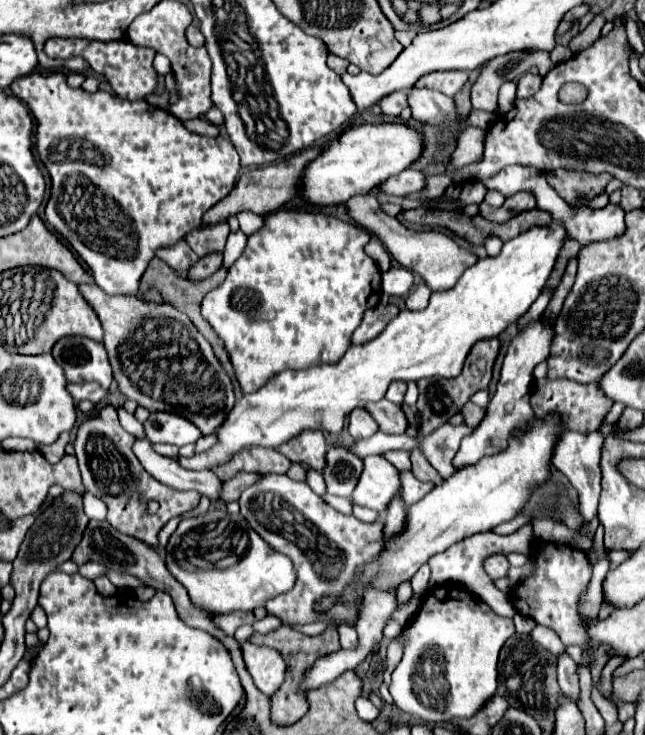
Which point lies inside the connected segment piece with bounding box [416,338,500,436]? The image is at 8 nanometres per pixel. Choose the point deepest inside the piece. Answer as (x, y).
(440, 398)

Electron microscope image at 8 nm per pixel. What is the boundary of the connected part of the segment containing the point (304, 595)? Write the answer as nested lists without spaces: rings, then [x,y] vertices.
[[[264,474],[260,482],[244,490],[240,496],[240,514],[248,524],[280,554],[292,558],[296,566],[296,586],[266,604],[268,614],[280,618],[284,624],[312,624],[312,622],[352,622],[358,618],[356,610],[328,610],[324,618],[312,614],[312,602],[320,594],[340,594],[352,574],[360,574],[360,566],[380,552],[382,520],[364,524],[354,516],[344,516],[328,506],[306,482],[290,480],[286,474]]]

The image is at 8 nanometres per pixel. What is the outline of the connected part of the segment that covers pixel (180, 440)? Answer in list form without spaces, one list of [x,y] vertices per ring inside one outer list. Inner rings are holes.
[[[152,412],[146,420],[146,436],[150,442],[166,442],[166,444],[194,444],[202,434],[198,426],[192,426],[186,418],[170,412]]]

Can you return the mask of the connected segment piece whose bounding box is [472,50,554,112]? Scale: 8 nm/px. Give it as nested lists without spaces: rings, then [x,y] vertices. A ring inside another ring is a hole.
[[[520,50],[490,60],[472,86],[472,108],[494,112],[498,88],[508,80],[516,80],[518,74],[528,72],[532,66],[536,66],[538,74],[544,76],[552,70],[554,64],[550,60],[550,54],[544,50]]]

